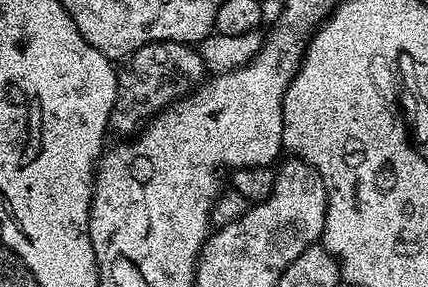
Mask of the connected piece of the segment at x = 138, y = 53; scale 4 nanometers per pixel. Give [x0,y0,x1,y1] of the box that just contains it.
[110,42,208,134]

